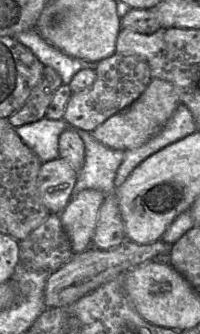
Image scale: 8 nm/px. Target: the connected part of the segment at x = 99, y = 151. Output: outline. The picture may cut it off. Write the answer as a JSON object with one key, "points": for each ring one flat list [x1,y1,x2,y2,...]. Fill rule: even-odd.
{"points":[[74,129,83,140,85,161,78,173,73,196,85,189,96,189,105,195,114,192,114,180,124,159,124,151,103,145,93,137,91,132]]}

